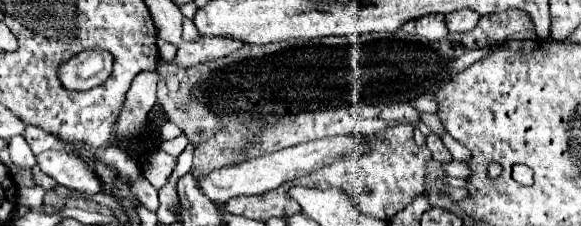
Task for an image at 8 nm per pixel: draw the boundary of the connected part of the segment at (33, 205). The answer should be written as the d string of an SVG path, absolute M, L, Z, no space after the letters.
M22 186L22 188L18 188L16 198L18 198L18 204L28 206L30 210L42 210L44 194L46 194L46 190L40 186L30 186L30 188Z

